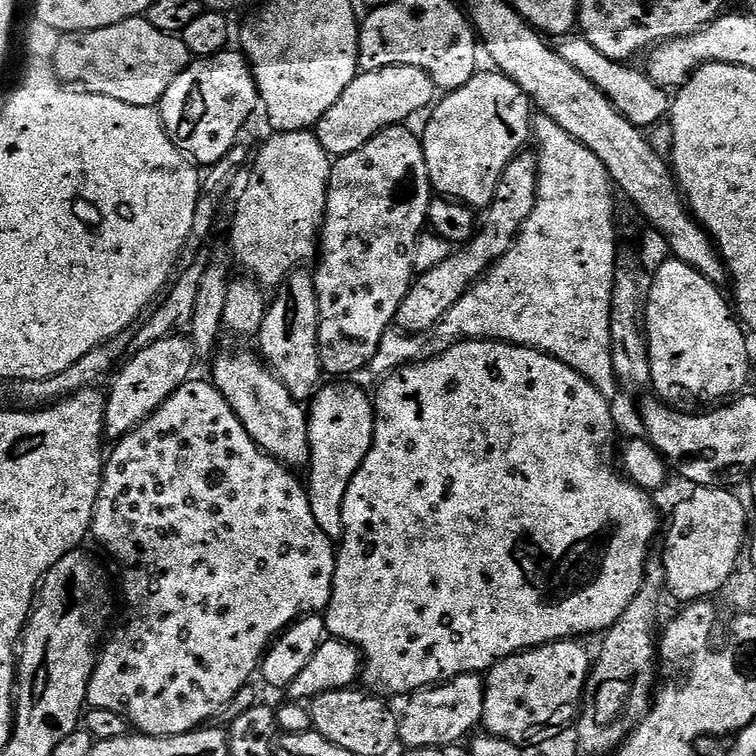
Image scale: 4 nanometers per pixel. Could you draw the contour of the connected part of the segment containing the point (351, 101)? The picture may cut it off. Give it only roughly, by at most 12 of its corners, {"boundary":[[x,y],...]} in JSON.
{"boundary":[[420,68],[361,71],[315,126],[339,158],[438,100]]}

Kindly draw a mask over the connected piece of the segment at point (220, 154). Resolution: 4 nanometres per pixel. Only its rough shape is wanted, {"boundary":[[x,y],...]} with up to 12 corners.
{"boundary":[[243,51],[193,59],[158,105],[200,166],[261,107]]}

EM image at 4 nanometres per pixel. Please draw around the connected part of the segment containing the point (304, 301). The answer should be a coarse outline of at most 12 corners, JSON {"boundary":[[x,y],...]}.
{"boundary":[[311,271],[269,303],[258,352],[294,399],[321,387]]}

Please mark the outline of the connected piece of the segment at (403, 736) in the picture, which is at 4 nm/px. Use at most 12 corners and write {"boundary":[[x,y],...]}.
{"boundary":[[457,676],[407,697],[399,743],[450,748],[479,729],[484,681]]}

